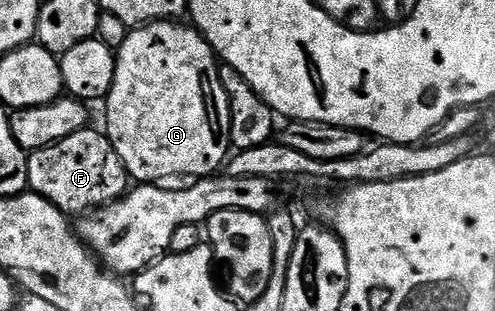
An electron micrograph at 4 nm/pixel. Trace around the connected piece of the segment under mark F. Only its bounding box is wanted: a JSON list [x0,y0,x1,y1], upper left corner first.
[28,129,130,217]

